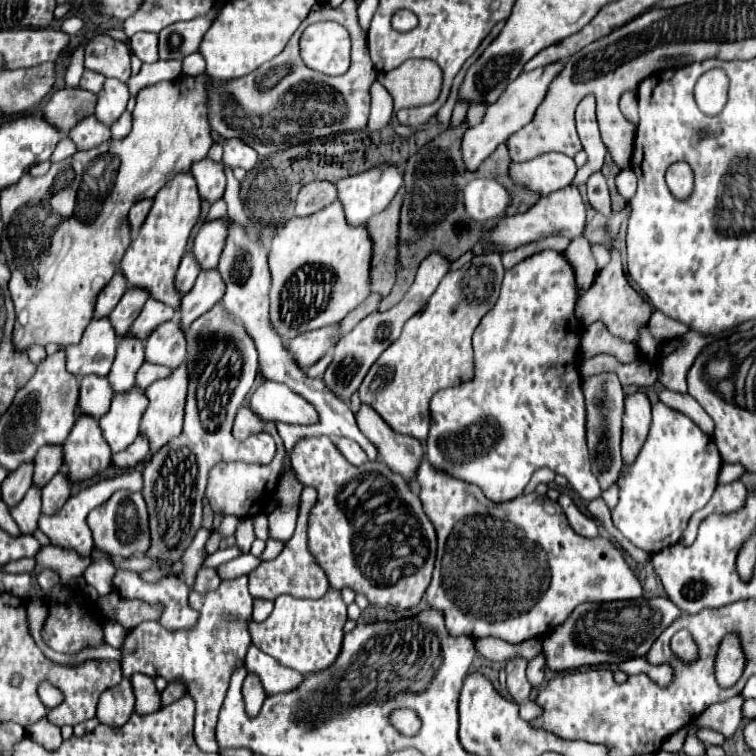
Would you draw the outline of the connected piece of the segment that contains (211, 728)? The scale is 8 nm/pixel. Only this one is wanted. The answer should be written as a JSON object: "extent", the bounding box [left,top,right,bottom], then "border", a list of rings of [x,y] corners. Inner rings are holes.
{"extent":[122,577,252,753],"border":[[[248,577],[224,579],[216,591],[198,593],[190,591],[190,607],[200,611],[196,627],[188,631],[166,631],[156,621],[146,621],[130,629],[122,647],[122,671],[126,677],[132,673],[146,673],[150,677],[164,677],[166,681],[184,681],[188,695],[196,701],[196,743],[202,751],[218,753],[215,738],[216,717],[219,715],[222,699],[228,689],[230,675],[234,669],[244,665],[248,647],[252,645],[246,621],[252,617],[252,597],[248,593]]]}

